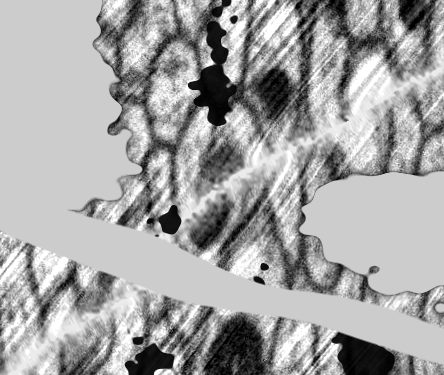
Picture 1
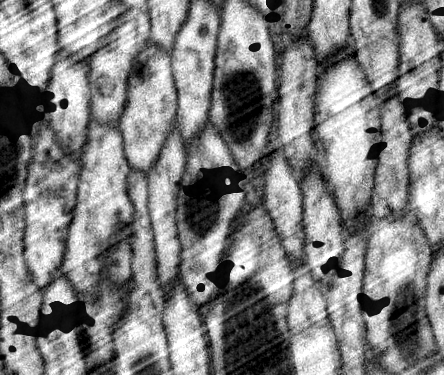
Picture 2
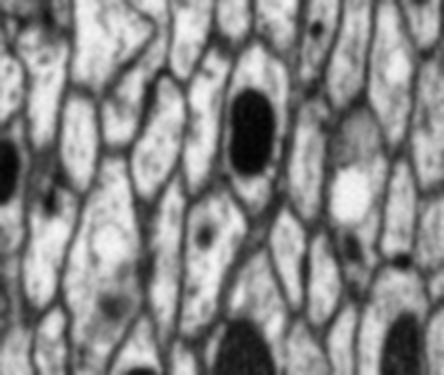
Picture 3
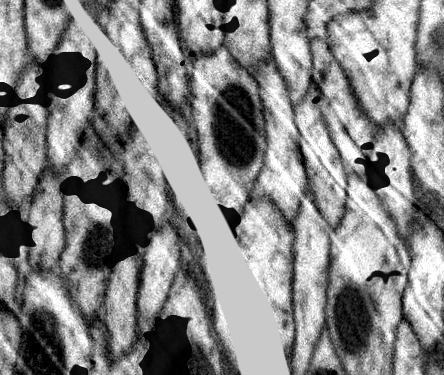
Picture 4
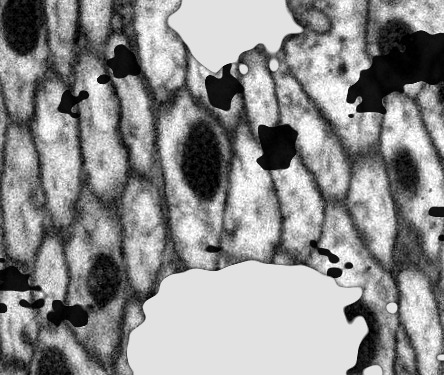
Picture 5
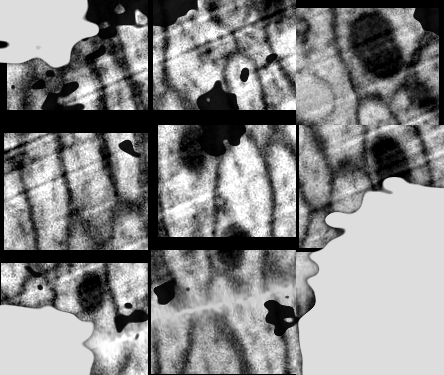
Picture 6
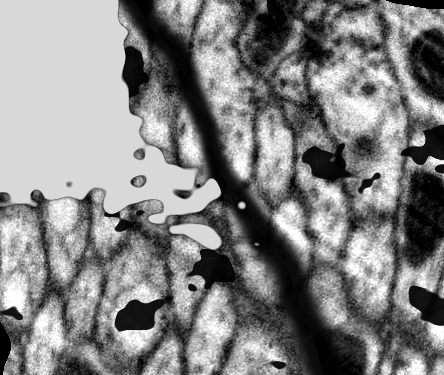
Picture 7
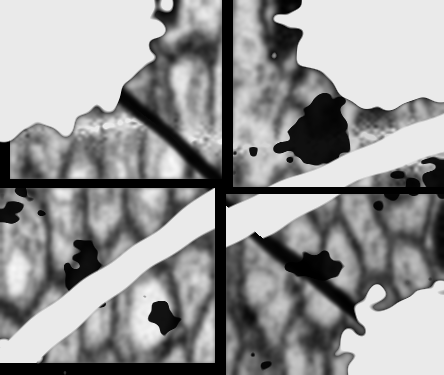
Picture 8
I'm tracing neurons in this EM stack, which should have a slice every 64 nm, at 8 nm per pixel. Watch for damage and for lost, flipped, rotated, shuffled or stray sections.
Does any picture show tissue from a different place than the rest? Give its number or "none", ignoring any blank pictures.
none

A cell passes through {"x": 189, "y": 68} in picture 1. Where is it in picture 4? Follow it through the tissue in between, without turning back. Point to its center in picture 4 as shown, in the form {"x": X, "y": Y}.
{"x": 325, "y": 175}

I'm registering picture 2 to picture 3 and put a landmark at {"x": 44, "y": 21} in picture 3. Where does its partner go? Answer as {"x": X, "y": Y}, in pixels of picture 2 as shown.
{"x": 26, "y": 10}

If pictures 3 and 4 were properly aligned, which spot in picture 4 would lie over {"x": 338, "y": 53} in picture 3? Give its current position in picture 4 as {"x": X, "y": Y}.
{"x": 141, "y": 43}

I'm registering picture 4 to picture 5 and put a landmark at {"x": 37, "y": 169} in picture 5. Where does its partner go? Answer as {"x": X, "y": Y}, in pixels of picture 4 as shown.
{"x": 44, "y": 135}

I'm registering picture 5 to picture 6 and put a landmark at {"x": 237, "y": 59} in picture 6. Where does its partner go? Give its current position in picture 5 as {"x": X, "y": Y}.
{"x": 256, "y": 80}

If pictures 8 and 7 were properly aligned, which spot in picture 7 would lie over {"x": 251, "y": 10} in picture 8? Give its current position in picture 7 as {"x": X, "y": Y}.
{"x": 222, "y": 36}

